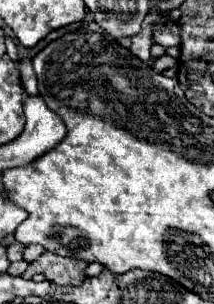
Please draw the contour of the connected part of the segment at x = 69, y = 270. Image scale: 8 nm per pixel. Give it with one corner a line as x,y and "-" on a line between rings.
44,253
40,255
36,261
32,261
28,265
28,269
24,271
24,279
32,279
32,275
42,273
50,283
56,285
80,285
86,277
84,277
84,269
88,265
80,259
70,259
70,257
58,257
56,253

